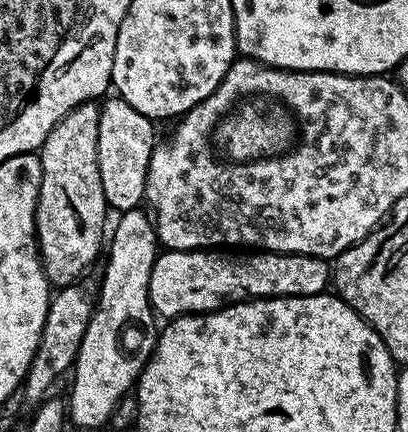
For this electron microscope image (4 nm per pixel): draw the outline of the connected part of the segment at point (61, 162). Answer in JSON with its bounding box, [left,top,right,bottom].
[35,102,107,285]

